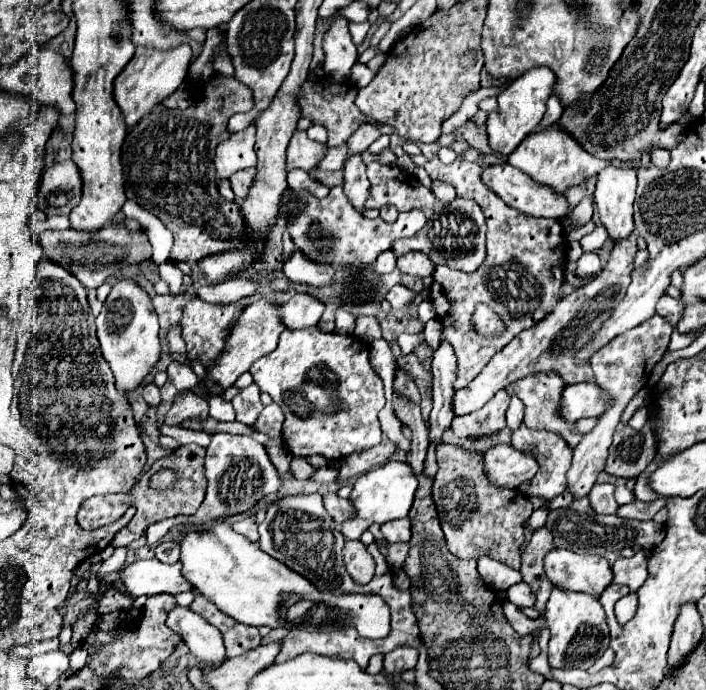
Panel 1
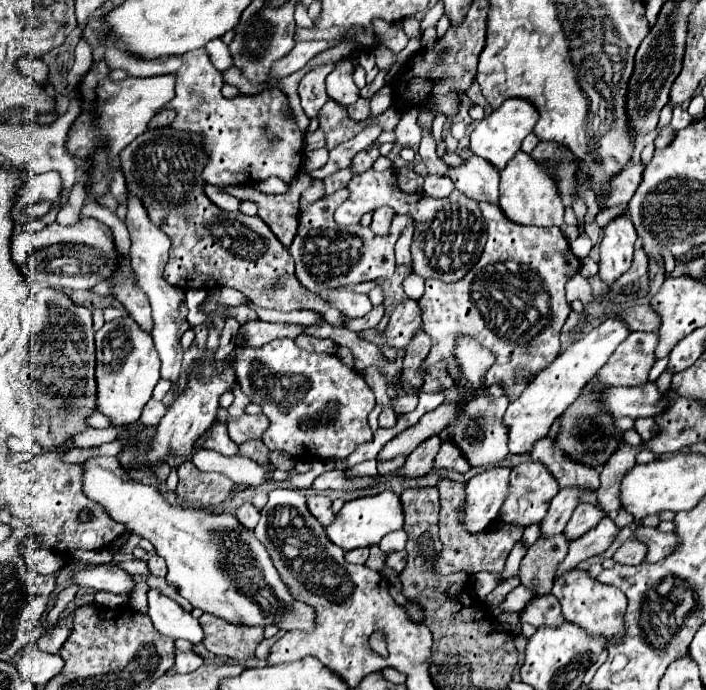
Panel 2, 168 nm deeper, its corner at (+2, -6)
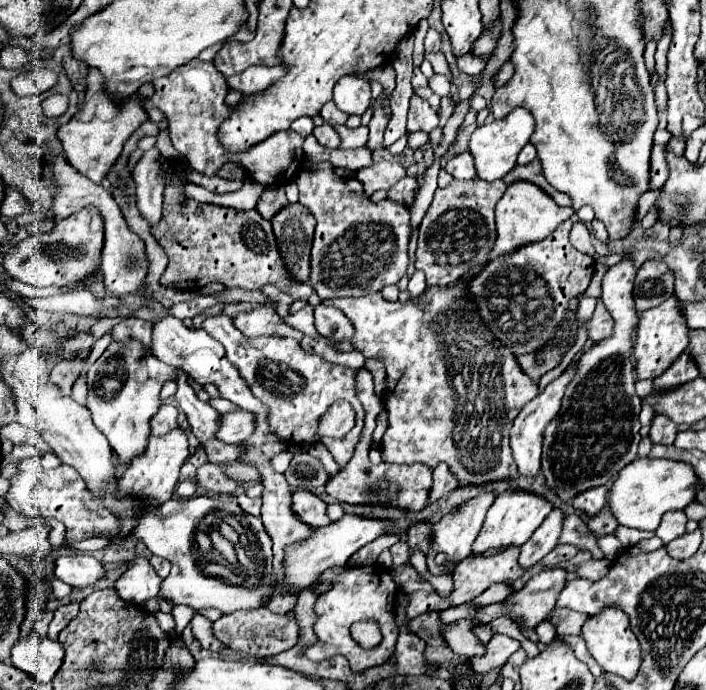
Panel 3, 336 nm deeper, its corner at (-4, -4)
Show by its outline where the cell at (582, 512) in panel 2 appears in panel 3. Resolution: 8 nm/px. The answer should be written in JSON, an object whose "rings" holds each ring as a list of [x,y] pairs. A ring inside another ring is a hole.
{"rings":[[[573,513],[565,517],[563,533],[559,537],[559,543],[575,545],[577,549],[585,549],[593,555],[593,559],[603,559],[603,553],[597,549],[597,539],[591,537],[591,529],[587,529],[587,523],[581,515]]]}

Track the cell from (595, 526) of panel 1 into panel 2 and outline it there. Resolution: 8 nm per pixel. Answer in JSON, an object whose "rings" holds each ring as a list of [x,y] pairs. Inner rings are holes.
{"rings":[[[637,527],[637,539],[649,547],[647,561],[657,563],[659,559],[669,557],[679,545],[679,537],[673,533],[661,533],[653,527]]]}

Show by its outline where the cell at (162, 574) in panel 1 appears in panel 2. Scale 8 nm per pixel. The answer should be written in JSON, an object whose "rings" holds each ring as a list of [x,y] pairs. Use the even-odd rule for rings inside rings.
{"rings":[[[95,565],[95,567],[85,567],[77,573],[71,575],[71,581],[79,587],[85,589],[95,589],[95,591],[111,591],[111,593],[131,593],[135,583],[133,577],[115,567],[115,565]]]}

